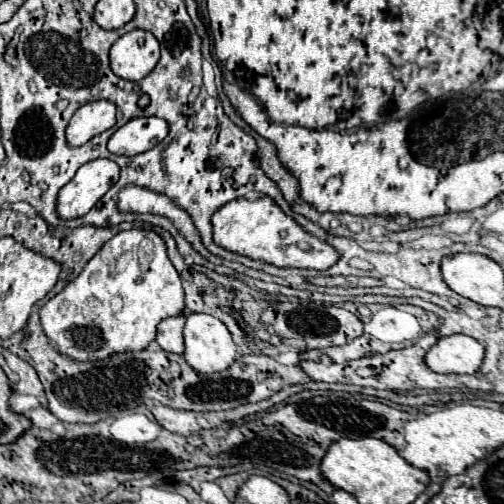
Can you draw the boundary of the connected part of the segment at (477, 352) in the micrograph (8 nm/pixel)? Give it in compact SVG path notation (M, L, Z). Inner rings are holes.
M464 334L438 338L426 352L424 362L438 374L476 374L484 360L484 346Z

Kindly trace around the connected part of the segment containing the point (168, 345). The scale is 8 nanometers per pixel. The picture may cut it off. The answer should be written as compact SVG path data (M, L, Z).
M182 314L162 320L158 324L158 334L156 334L156 342L160 344L160 348L166 352L172 352L172 354L182 354L184 352L182 328L184 328L184 316Z

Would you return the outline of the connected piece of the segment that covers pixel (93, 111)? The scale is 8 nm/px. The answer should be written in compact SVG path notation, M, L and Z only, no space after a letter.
M96 100L80 106L68 126L66 126L66 142L70 146L82 146L96 134L112 128L116 124L116 106L108 100Z

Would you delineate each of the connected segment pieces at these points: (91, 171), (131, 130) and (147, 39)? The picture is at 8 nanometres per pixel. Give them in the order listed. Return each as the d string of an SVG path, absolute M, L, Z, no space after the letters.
M92 160L78 168L76 176L62 186L56 198L56 214L62 220L80 218L108 192L118 180L120 168L112 160Z
M156 116L132 118L108 140L108 150L118 156L136 156L154 148L168 134L168 124Z
M130 30L110 48L110 68L124 80L142 80L158 62L160 44L152 32Z

